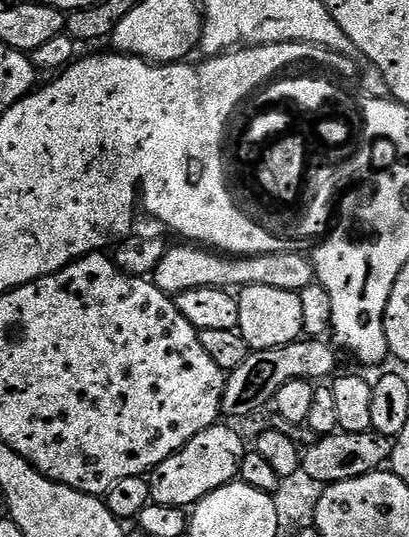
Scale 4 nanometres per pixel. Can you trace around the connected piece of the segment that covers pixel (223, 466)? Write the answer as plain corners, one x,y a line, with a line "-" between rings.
216,425
197,433
193,441
173,453
173,457
161,461
161,465
150,472
151,502
191,509
209,493
221,489
227,483
236,482
239,467
243,464
245,440
234,426
223,426

